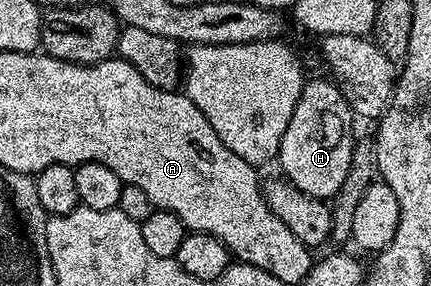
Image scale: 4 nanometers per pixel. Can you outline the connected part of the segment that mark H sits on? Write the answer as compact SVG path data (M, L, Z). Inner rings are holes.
M324 78L305 81L290 124L286 124L286 132L280 137L278 163L284 169L283 177L303 193L331 200L350 172L358 138L352 135L352 109L346 104L336 83Z

